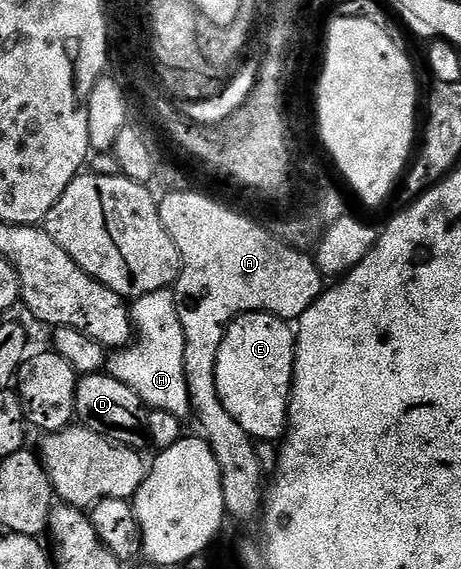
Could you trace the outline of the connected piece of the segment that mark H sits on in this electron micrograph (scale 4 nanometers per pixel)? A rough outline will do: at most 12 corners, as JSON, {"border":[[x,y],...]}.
{"border":[[173,291],[137,297],[109,375],[147,409],[192,409]]}

